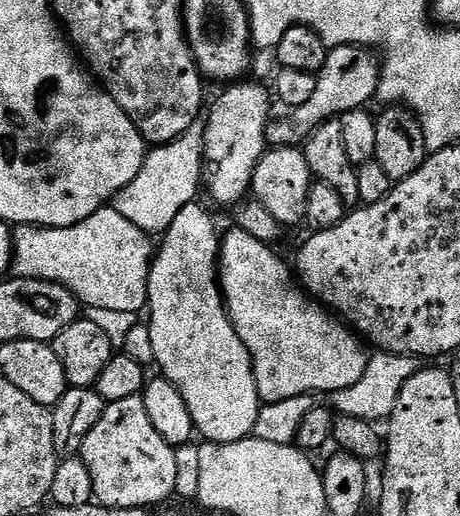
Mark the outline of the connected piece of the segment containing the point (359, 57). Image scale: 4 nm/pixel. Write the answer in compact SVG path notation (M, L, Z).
M337 46L327 51L325 68L317 76L313 96L305 104L292 109L280 122L272 121L267 127L267 141L272 147L302 147L319 126L338 119L340 114L364 109L370 98L379 92L381 62L370 49L362 46Z

